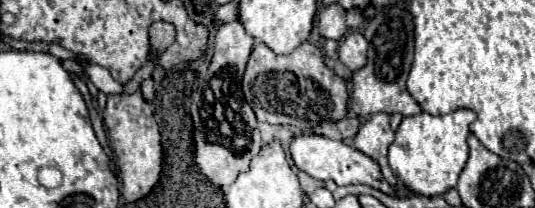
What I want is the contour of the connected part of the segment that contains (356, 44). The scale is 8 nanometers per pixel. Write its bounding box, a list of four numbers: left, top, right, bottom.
[338,32,368,72]

